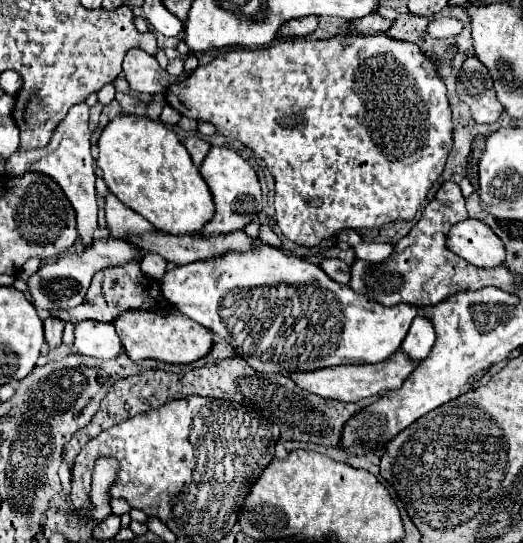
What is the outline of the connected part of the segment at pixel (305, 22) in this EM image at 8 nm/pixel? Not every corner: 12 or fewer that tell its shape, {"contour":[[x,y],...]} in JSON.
{"contour":[[318,17],[292,19],[280,27],[282,37],[314,33]]}

